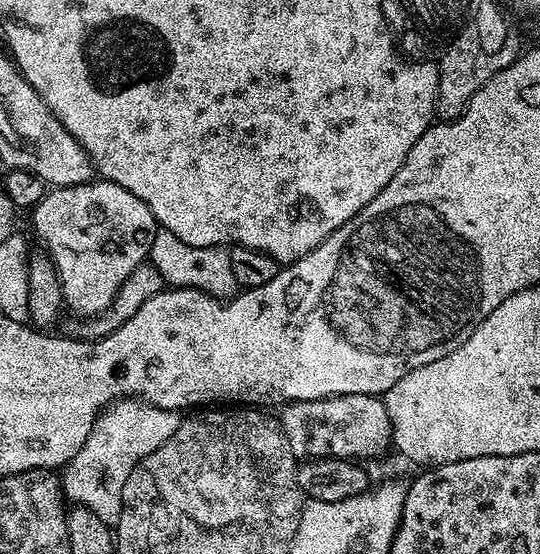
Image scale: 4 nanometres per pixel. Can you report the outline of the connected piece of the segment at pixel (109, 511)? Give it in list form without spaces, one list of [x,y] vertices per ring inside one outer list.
[[[133,398],[111,403],[93,424],[89,440],[81,444],[81,452],[77,452],[77,456],[62,467],[63,494],[72,503],[89,508],[89,512],[105,520],[107,526],[115,527],[121,516],[123,489],[125,480],[129,480],[129,472],[137,468],[142,458],[157,452],[157,448],[161,448],[161,444],[165,444],[165,440],[177,432],[180,421],[178,410],[157,408]]]

